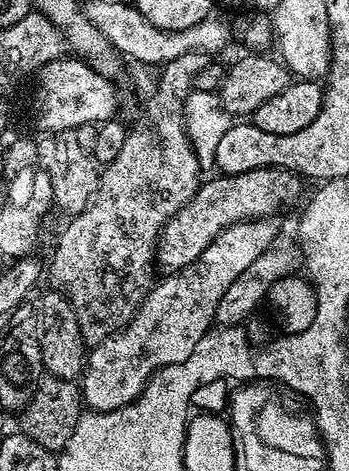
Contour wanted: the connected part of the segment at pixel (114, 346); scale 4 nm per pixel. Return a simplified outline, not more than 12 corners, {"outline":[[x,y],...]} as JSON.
{"outline":[[240,221],[91,346],[82,401],[109,413],[190,359],[230,283],[273,244]]}

